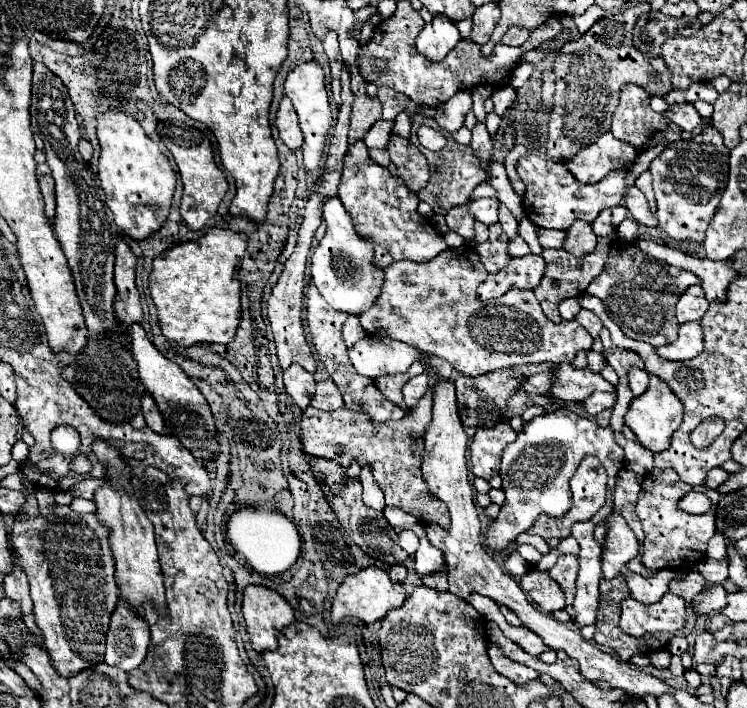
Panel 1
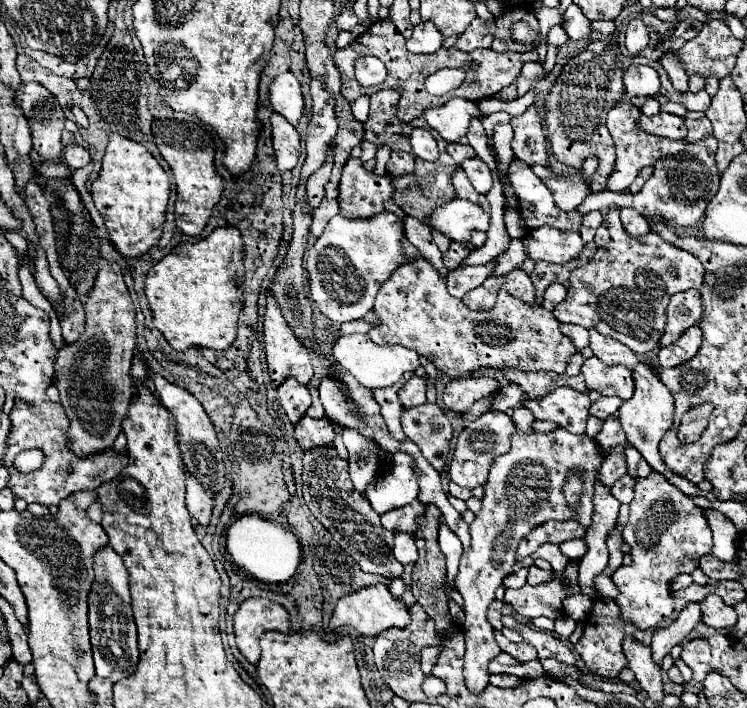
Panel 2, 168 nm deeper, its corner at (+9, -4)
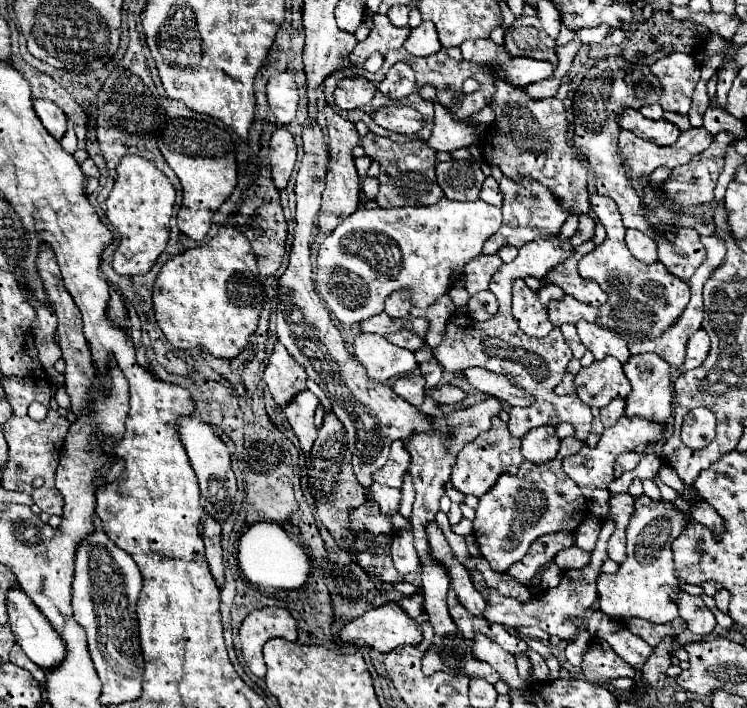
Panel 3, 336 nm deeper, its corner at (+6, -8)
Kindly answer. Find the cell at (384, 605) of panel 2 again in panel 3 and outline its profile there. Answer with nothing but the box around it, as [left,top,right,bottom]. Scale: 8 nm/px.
[340,602,422,654]

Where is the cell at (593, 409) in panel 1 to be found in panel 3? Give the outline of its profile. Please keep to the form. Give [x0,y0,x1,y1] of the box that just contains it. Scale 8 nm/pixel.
[600,398,626,426]

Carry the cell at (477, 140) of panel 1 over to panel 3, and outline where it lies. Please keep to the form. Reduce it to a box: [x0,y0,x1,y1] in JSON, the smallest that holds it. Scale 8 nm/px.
[480,176,502,208]

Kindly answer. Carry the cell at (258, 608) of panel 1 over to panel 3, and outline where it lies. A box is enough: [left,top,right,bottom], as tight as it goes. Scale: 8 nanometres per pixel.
[240,608,298,678]

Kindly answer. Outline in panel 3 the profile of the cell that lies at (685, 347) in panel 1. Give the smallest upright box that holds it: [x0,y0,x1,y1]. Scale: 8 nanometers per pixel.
[682,328,710,372]

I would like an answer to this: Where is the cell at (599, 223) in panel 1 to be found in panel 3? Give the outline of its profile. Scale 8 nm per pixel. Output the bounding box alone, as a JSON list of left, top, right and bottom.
[570,214,594,248]

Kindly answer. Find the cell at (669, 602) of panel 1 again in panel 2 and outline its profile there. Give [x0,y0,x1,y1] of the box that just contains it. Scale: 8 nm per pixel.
[613,472,711,628]

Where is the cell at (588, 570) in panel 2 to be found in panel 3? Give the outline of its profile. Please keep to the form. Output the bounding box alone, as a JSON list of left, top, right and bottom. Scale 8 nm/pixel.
[564,416,664,518]

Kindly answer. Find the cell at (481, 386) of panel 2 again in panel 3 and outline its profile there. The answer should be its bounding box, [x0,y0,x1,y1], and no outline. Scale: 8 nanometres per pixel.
[426,384,466,404]

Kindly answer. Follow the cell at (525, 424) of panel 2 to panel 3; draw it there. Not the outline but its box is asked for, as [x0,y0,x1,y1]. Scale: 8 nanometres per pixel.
[522,424,560,464]

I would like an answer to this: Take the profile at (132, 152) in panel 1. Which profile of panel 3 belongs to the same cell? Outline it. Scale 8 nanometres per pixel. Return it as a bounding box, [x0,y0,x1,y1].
[106,156,176,276]

